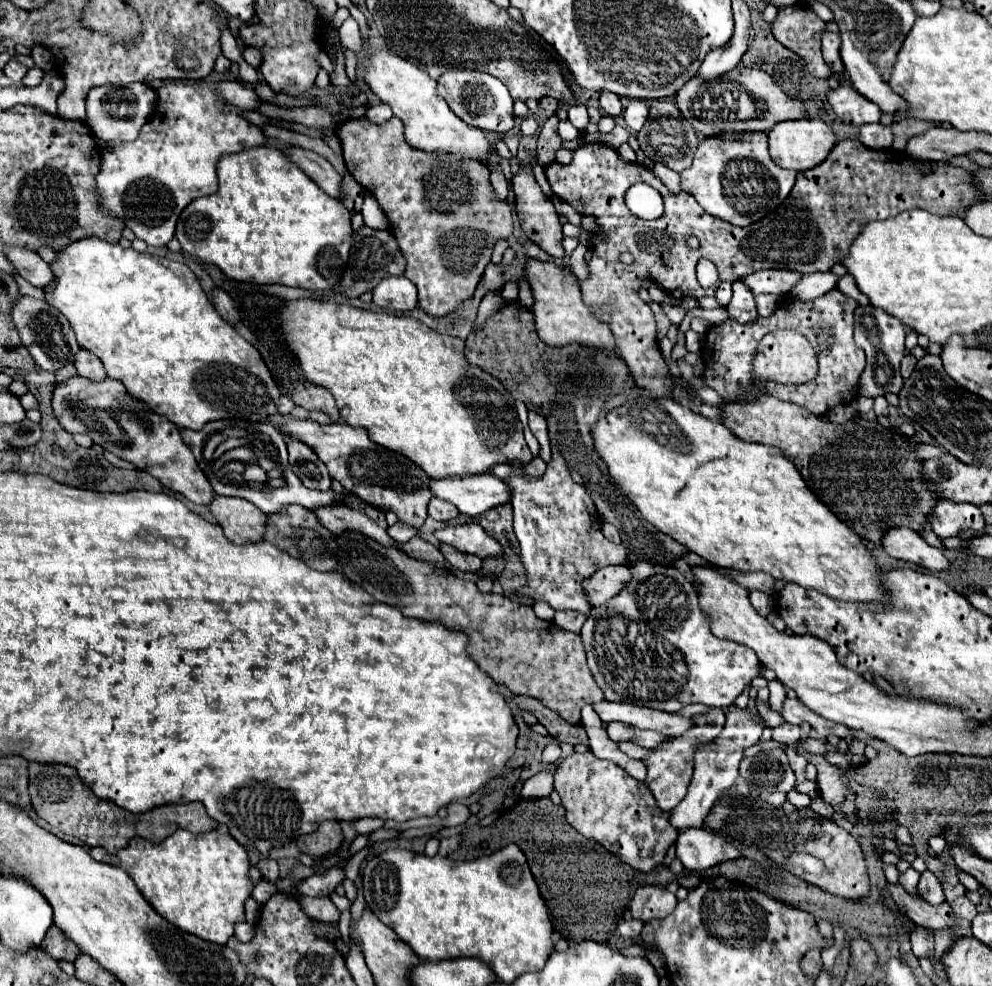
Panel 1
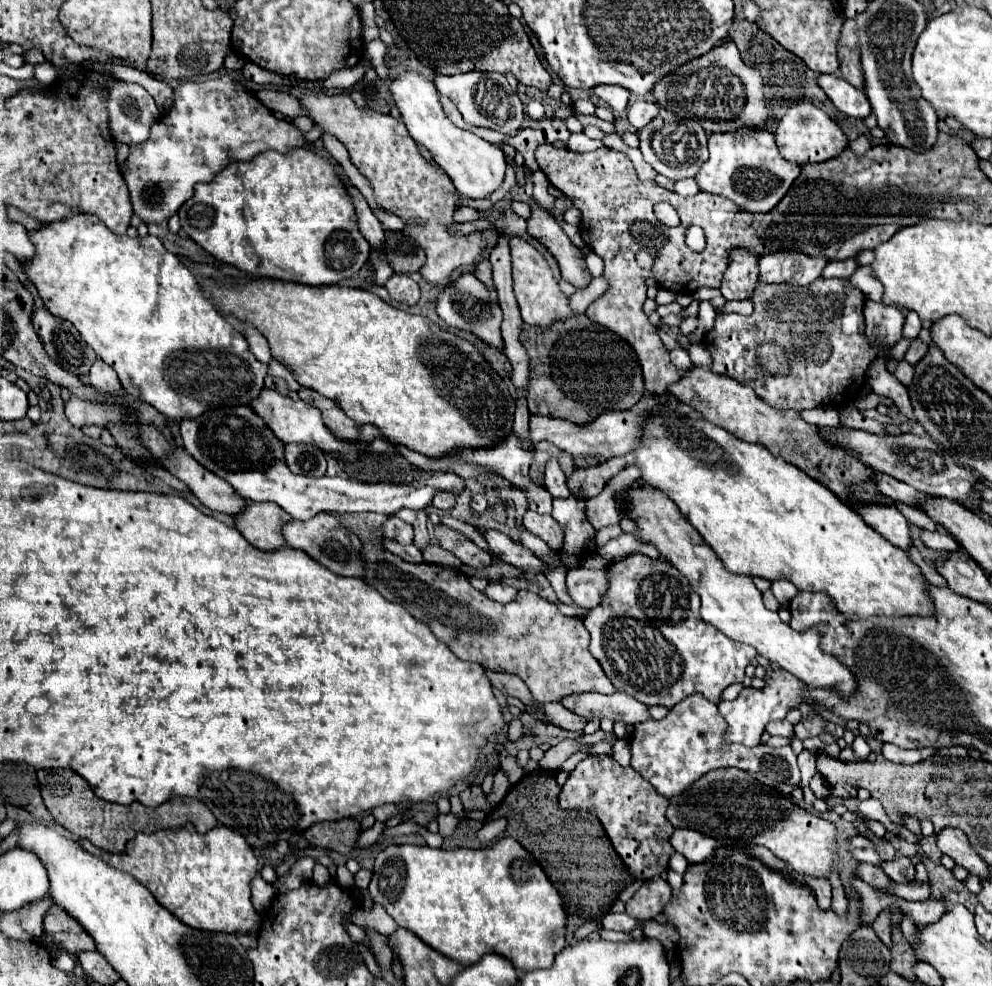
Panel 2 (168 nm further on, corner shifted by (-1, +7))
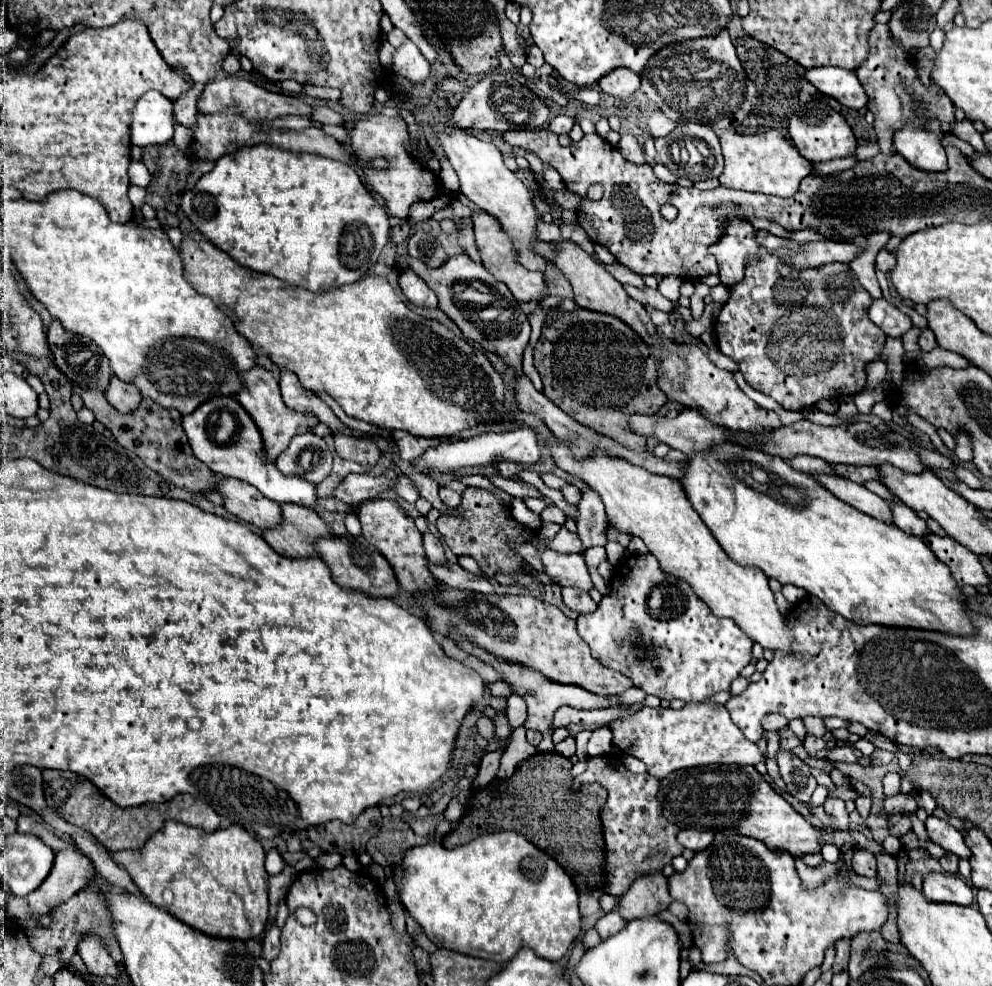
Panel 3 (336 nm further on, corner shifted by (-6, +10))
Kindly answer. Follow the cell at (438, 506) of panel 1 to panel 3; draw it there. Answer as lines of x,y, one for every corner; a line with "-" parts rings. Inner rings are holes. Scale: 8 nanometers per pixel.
441,487
439,489
439,497
441,497
443,505
449,507
449,509
457,509
457,505
461,503
461,495
455,493
453,489
447,489
447,487

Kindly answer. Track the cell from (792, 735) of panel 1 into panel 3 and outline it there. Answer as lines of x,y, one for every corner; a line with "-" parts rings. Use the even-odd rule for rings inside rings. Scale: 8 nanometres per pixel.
771,713
771,715
763,717
763,729
765,729
765,731
779,731
779,729
783,729
783,727
787,727
787,719
785,719
783,715

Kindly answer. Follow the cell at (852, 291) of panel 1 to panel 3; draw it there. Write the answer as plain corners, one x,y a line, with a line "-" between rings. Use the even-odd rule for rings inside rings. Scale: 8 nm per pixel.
881,249
881,251
877,253
877,267
879,267
883,273
891,271
891,269
895,267
895,255
889,253
889,251
885,251
885,249

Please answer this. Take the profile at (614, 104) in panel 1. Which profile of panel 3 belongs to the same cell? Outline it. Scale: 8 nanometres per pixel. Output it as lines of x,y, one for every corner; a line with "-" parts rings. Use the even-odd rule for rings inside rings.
615,69
615,73
607,73
607,77
603,77
599,81
599,87
619,99
629,99
637,89
639,89
639,75
631,69

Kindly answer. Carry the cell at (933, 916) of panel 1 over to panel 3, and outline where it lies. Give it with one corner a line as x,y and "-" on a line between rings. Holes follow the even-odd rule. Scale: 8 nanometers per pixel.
855,847
853,849
853,857
851,857
851,869
857,873
857,875
863,875
863,877
875,877
875,855
869,853
867,849
861,849
861,847

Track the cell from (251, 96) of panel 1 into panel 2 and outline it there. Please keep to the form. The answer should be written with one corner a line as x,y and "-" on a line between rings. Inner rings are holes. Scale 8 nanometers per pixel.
258,90
254,92
254,96
268,108
268,110
278,110
288,118
306,114
306,110
302,106
298,106
298,100
294,96
290,96
288,92
276,92
276,90

